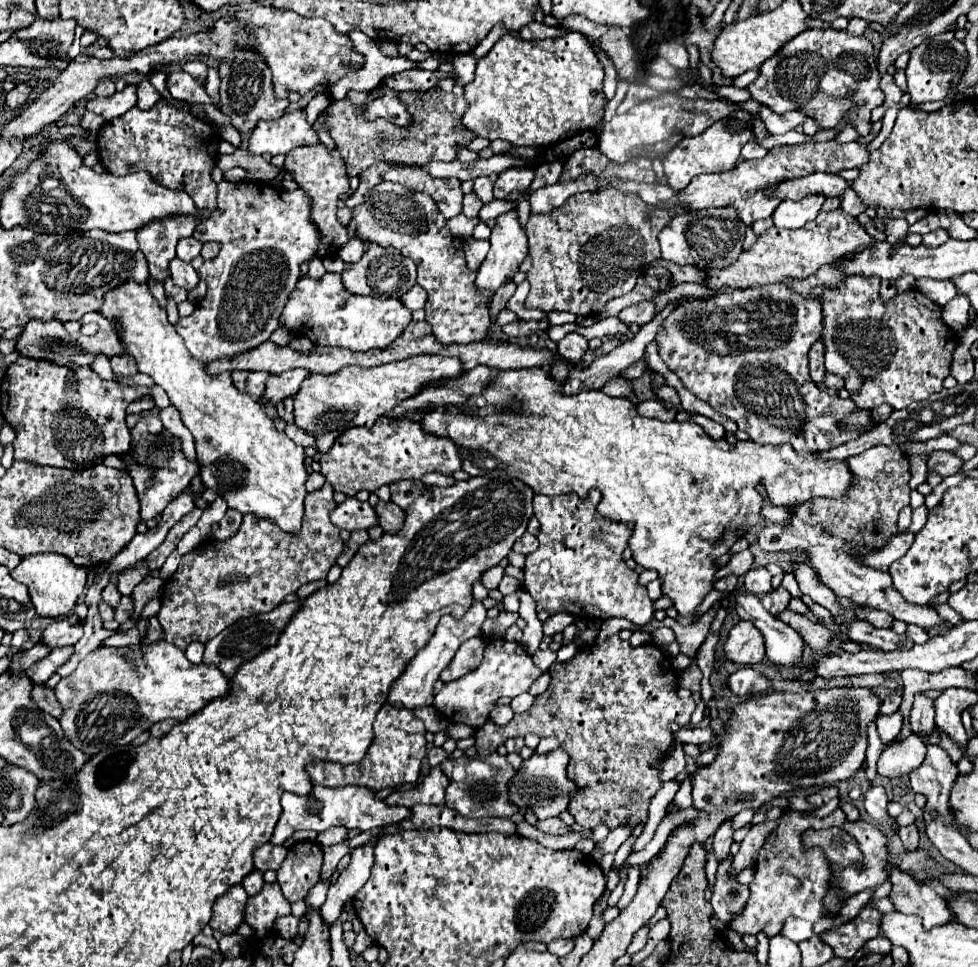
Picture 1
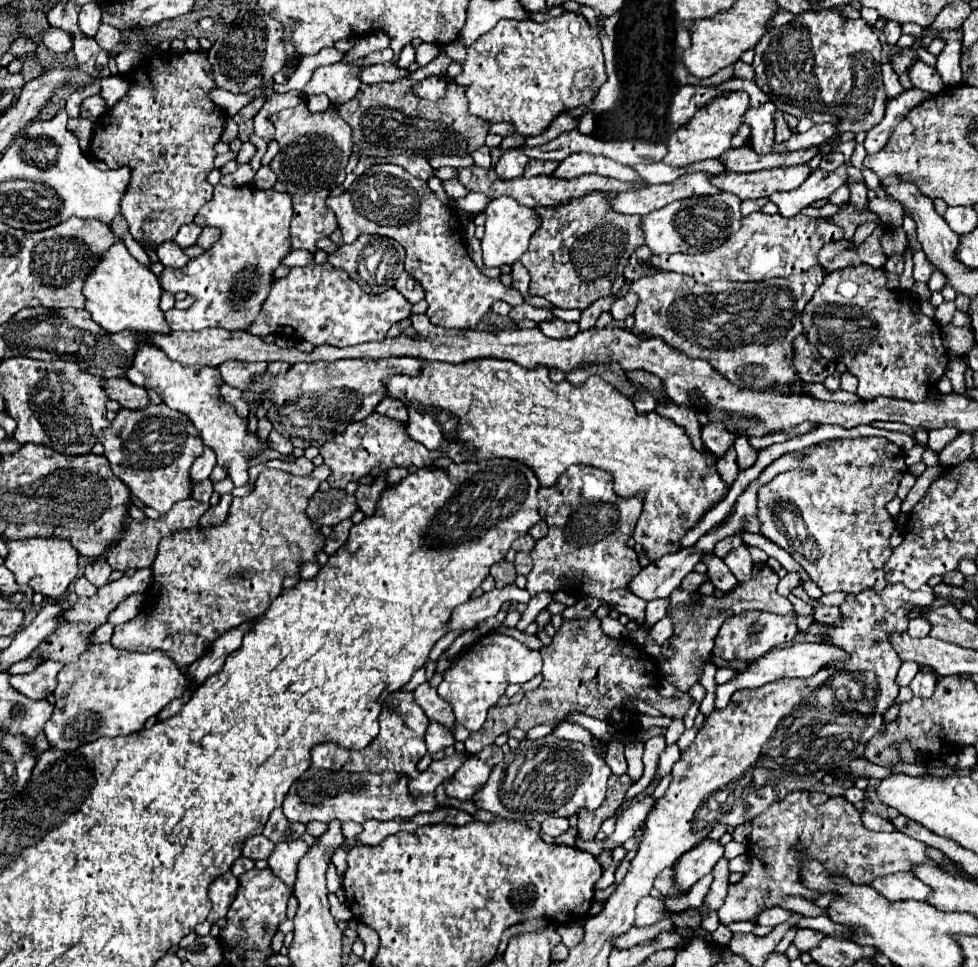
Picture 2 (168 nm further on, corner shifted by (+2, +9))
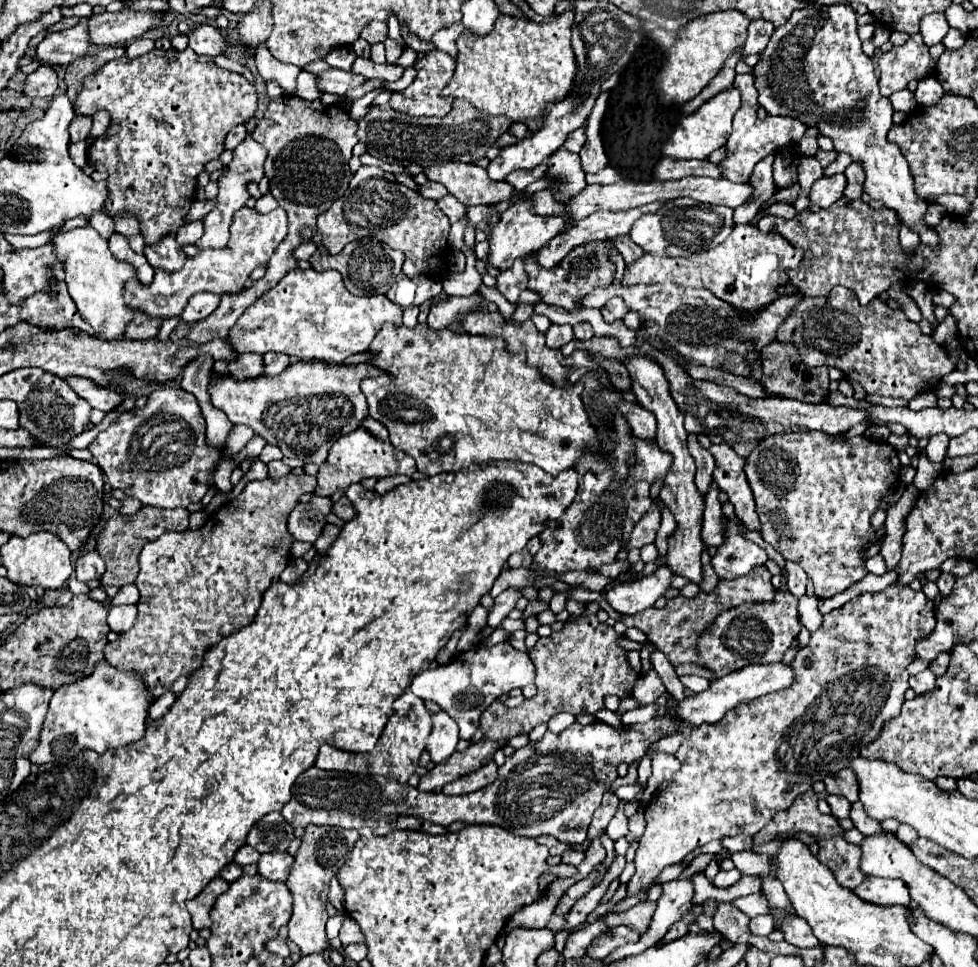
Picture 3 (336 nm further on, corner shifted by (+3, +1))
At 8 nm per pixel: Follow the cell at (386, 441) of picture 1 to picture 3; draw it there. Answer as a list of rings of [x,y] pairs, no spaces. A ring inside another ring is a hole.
[[[358,428],[332,444],[326,462],[320,466],[320,472],[316,474],[318,478],[316,494],[332,496],[336,490],[346,490],[350,484],[360,482],[362,478],[384,478],[384,476],[394,476],[394,474],[412,476],[414,472],[416,472],[414,458],[410,458],[402,450],[394,450],[390,442],[372,438],[372,434],[366,428]]]

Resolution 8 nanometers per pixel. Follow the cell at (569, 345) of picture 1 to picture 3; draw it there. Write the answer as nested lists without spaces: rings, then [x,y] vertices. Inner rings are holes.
[[[552,324],[548,330],[546,330],[546,346],[548,348],[560,348],[564,344],[568,344],[570,340],[574,340],[574,332],[572,332],[572,326],[564,324]]]

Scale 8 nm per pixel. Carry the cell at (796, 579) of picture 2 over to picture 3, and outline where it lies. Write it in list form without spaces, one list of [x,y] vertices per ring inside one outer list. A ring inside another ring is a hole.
[[[786,562],[786,570],[788,570],[788,590],[800,598],[806,594],[806,582],[808,582],[808,576],[806,572],[794,564],[794,562]]]

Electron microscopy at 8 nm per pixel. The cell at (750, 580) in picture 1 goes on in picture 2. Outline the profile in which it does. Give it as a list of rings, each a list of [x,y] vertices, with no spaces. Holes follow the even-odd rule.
[[[739,546],[735,550],[731,550],[723,562],[729,566],[729,570],[733,572],[733,576],[739,580],[739,582],[745,582],[749,576],[751,576],[751,566],[753,566],[753,560],[749,556],[749,548],[747,546]]]

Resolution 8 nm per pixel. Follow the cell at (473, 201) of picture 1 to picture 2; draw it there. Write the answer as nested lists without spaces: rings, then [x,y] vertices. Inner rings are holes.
[[[457,178],[445,180],[445,182],[443,182],[443,190],[445,190],[445,194],[447,194],[451,200],[457,200],[457,198],[461,198],[461,196],[467,194],[467,188],[465,188]]]

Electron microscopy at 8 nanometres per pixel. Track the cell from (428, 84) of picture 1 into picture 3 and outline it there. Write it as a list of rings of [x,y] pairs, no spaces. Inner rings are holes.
[[[328,70],[318,74],[318,88],[338,96],[344,96],[348,90],[352,90],[354,86],[362,86],[364,82],[366,78],[362,74],[344,72],[344,70]]]

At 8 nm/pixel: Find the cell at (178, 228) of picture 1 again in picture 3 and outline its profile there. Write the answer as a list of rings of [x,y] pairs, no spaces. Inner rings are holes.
[[[174,48],[166,52],[152,50],[136,60],[128,60],[126,56],[112,60],[84,80],[84,90],[76,100],[76,114],[92,116],[100,108],[110,112],[110,126],[104,136],[92,140],[88,162],[94,170],[108,172],[110,200],[106,202],[106,212],[138,218],[140,232],[146,244],[152,246],[186,224],[186,214],[196,194],[196,176],[210,160],[220,158],[226,134],[236,124],[244,124],[254,116],[256,88],[242,74],[224,70],[212,58],[198,56],[190,48],[184,52]]]

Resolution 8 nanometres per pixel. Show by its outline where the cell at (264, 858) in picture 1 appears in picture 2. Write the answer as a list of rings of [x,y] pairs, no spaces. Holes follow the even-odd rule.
[[[261,834],[259,836],[253,836],[251,840],[245,842],[243,846],[243,856],[251,858],[251,860],[259,860],[259,858],[267,858],[271,854],[271,850],[275,848],[275,844],[267,842]]]

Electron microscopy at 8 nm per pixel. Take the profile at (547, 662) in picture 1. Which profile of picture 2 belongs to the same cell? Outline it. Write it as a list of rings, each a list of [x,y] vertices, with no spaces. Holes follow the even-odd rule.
[[[513,628],[513,632],[511,632],[511,636],[513,638],[517,638],[519,642],[523,642],[525,646],[529,646],[531,650],[539,650],[543,644],[541,644],[541,640],[537,638],[537,636],[529,636],[529,634],[525,634],[525,632],[519,632],[519,630],[515,630]]]

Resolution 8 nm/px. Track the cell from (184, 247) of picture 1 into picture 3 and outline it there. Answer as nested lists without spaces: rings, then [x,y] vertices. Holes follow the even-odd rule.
[[[198,220],[198,222],[188,222],[188,224],[184,224],[184,226],[176,232],[176,242],[178,242],[180,246],[196,244],[196,242],[202,238],[202,234],[204,234],[204,226],[202,226],[200,220]]]

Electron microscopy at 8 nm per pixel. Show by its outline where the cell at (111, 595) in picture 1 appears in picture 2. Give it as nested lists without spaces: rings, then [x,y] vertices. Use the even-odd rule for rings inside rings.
[[[103,556],[97,558],[97,560],[93,560],[93,562],[89,562],[89,564],[85,566],[85,572],[83,572],[83,576],[85,576],[91,584],[95,584],[95,586],[107,584],[109,574],[111,574],[111,566],[107,564],[107,560],[105,560]]]

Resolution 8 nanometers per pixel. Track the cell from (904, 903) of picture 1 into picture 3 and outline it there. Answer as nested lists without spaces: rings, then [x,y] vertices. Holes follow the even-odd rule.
[[[866,878],[856,890],[862,900],[878,904],[878,906],[894,906],[894,904],[910,904],[910,892],[908,886],[902,880],[890,880],[890,878]]]

